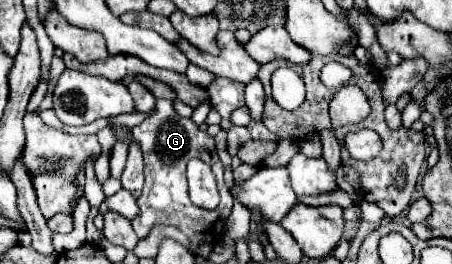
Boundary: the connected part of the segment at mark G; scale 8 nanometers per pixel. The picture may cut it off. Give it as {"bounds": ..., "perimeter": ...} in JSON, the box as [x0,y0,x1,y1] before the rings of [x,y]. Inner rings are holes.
{"bounds":[131,100,233,248],"perimeter":[[[157,100],[155,110],[131,132],[133,140],[141,146],[145,160],[145,186],[143,194],[137,200],[139,214],[137,218],[131,220],[137,236],[145,238],[155,224],[169,224],[189,236],[191,248],[195,248],[199,242],[209,242],[209,244],[221,242],[225,220],[231,214],[233,196],[229,194],[229,188],[223,180],[223,164],[217,156],[213,138],[205,130],[201,130],[191,118],[179,116],[173,108],[173,100]],[[191,158],[201,158],[205,164],[211,166],[221,194],[221,204],[217,210],[205,210],[191,202],[187,192],[187,176],[185,176],[187,162]]]}

